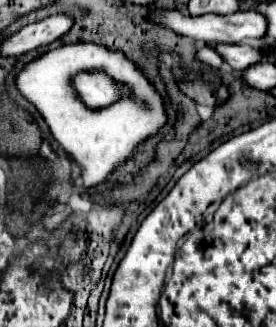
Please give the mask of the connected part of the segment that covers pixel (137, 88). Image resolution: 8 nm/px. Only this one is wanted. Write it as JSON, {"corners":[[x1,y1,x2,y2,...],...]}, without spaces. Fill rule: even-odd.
{"corners":[[68,44,56,48,48,54,42,54,34,62,30,62,16,78,18,90,38,108,44,120,50,126,52,136,64,146,70,158,80,166,82,182,86,188,98,186,108,180,110,172,124,164,128,154,148,136,156,134,160,126,166,122,166,112,162,108,162,98,154,90,154,86,146,80,146,76,124,58,124,54,108,50,96,44],[104,70,108,78,116,78,116,82,124,82,128,90,132,90,132,98,120,98,112,106,92,110,80,102,76,88,72,86,72,76,80,72]]}

